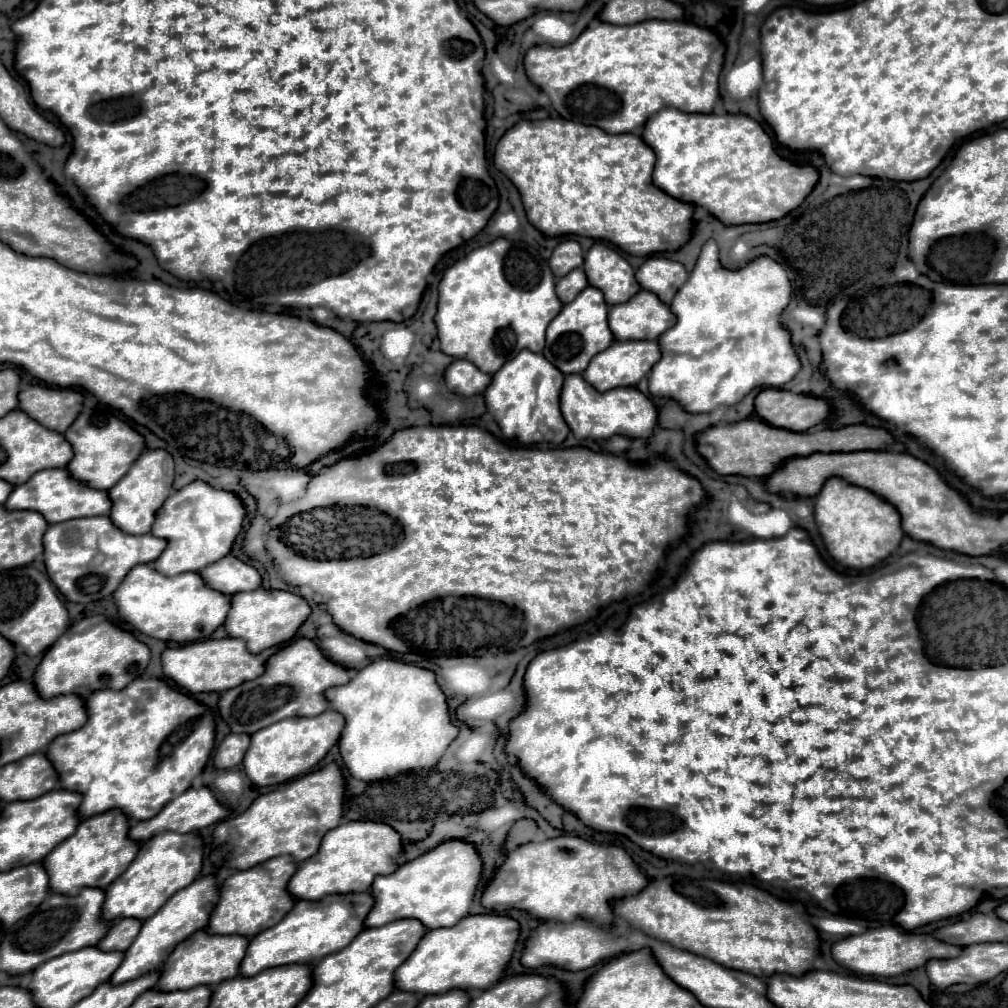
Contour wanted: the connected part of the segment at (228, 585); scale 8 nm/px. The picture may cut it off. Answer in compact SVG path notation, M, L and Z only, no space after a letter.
M226 555L218 559L218 563L210 563L200 571L200 575L202 579L206 579L208 587L214 587L214 591L222 591L224 595L254 591L262 583L260 573L234 555Z

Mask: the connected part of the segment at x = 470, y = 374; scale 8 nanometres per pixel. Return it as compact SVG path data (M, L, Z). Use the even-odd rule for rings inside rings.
M454 359L444 371L446 387L458 395L476 395L486 389L490 375L478 371L478 367L466 359Z

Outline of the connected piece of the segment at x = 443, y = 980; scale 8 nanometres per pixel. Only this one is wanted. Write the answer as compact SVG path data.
M468 915L454 927L428 931L410 959L394 973L394 987L420 995L438 995L450 989L484 991L500 981L518 941L520 925L502 915Z

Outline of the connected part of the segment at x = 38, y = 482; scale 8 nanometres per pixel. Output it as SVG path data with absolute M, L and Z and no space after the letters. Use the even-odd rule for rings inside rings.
M44 469L34 473L26 483L16 485L10 497L4 503L6 511L36 511L40 513L48 523L60 523L74 517L92 517L92 515L108 515L112 503L106 495L106 491L98 491L92 487L86 487L70 477L66 469Z

